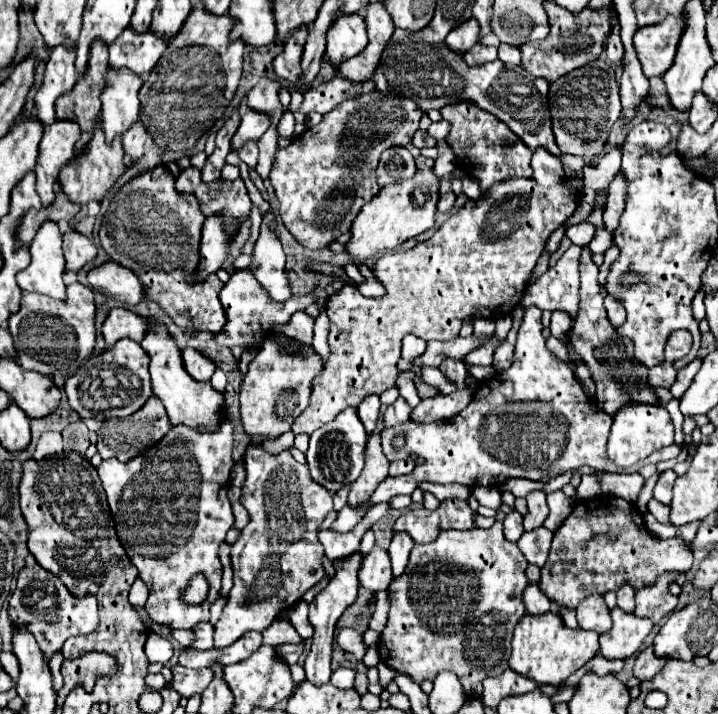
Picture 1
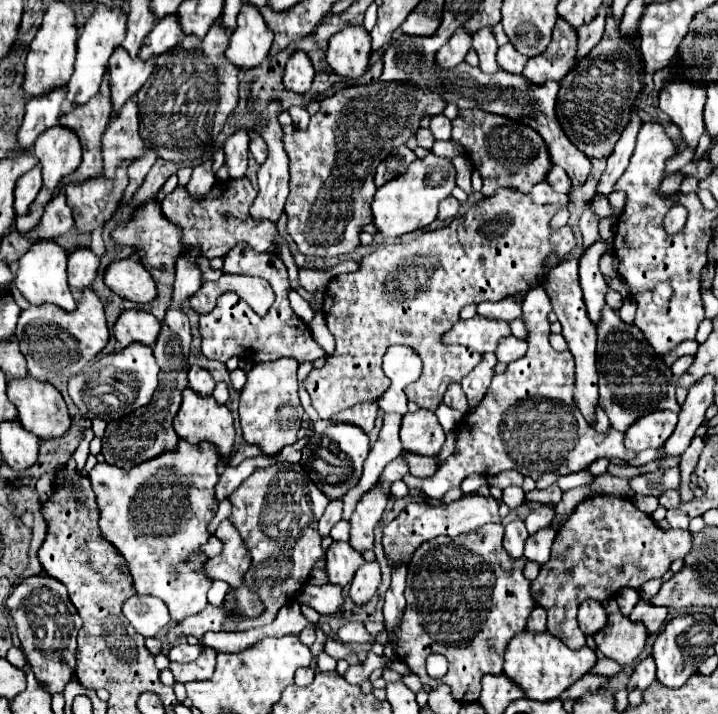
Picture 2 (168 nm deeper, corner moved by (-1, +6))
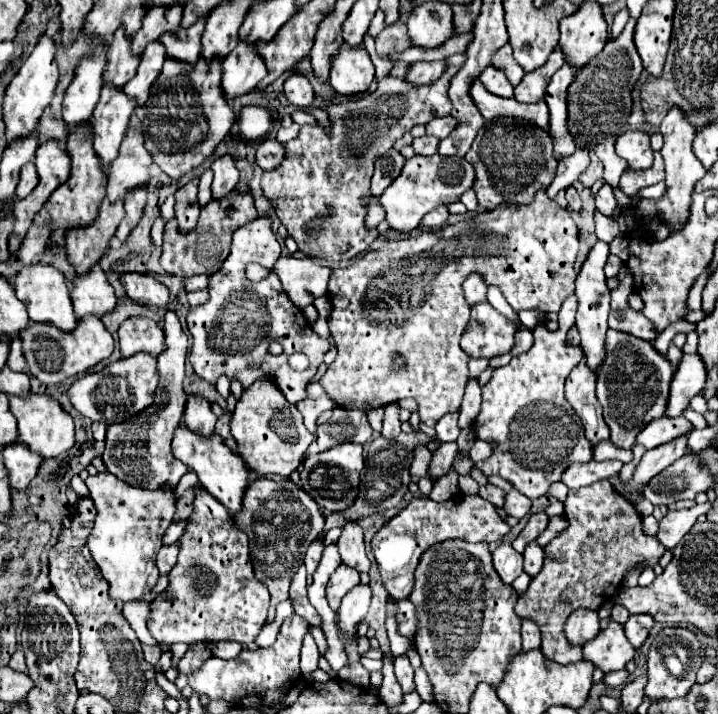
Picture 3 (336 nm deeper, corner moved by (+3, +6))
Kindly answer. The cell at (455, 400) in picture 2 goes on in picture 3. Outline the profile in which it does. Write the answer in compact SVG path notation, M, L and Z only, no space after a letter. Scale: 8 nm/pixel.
M452 411L448 415L444 415L438 423L436 423L436 435L440 441L456 441L460 429L458 429L458 411Z

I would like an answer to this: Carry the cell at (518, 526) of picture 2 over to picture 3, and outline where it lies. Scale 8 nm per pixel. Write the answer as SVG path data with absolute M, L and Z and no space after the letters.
M500 543L494 553L494 569L504 583L512 583L522 573L522 553L510 547L510 543Z

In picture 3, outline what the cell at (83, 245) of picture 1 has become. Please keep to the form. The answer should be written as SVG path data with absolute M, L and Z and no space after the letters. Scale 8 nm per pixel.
M98 263L96 267L92 267L92 271L88 271L88 275L76 275L72 279L70 299L74 303L74 313L78 319L82 319L84 315L104 315L112 311L118 301Z

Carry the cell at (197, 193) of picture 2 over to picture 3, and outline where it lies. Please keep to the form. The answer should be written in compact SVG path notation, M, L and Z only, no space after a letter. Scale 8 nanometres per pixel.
M190 179L184 187L180 187L176 191L176 219L178 219L178 227L182 233L192 231L192 227L196 227L198 223L198 215L200 215L200 205L198 205L198 179Z

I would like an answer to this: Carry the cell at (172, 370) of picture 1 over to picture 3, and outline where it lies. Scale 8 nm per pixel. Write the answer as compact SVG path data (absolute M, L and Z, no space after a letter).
M180 423L180 427L176 427L176 435L172 439L172 453L176 459L180 459L188 469L192 469L198 475L200 485L210 495L220 499L220 503L224 507L228 507L230 513L240 511L242 495L248 485L248 469L246 469L244 459L240 459L236 453L232 453L224 445L224 439L218 433L212 433L210 437L198 437L194 431L184 427L184 423Z

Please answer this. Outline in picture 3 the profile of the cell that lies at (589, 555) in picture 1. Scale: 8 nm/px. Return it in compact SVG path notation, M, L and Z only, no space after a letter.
M610 481L570 491L564 501L564 517L568 519L568 529L544 547L544 567L516 603L516 613L522 619L532 619L540 625L544 657L562 665L582 661L582 647L568 643L564 635L564 623L570 613L578 607L596 611L618 593L632 569L640 565L654 569L666 551L658 539L644 535L636 507L616 493Z

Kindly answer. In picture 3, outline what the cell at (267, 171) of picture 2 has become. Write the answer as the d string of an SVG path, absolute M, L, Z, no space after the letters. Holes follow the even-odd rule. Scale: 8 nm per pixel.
M264 213L234 231L232 249L224 261L224 267L216 271L216 275L210 275L210 301L206 305L192 307L188 313L188 329L194 337L190 361L194 371L208 383L216 383L216 379L224 373L228 377L238 377L244 389L262 375L272 373L278 379L276 385L284 397L290 403L298 403L306 399L306 385L316 375L316 369L328 351L328 343L312 331L302 311L292 307L288 295L284 295L284 289L280 287L280 279L274 273L268 273L268 277L258 283L246 279L244 269L248 263L258 263L266 269L272 269L278 257L280 243L276 241L276 235L270 227L270 215ZM270 339L276 339L284 347L282 357L272 357L268 353ZM294 353L306 355L310 359L310 367L304 371L292 369L288 365L288 357Z

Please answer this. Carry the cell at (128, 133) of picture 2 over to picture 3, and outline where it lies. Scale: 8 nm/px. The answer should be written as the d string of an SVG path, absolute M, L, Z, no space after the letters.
M128 127L126 137L120 145L118 157L108 165L108 183L106 183L106 197L116 201L122 199L128 189L146 185L148 165L152 163L152 157L144 145L142 131L136 131Z

